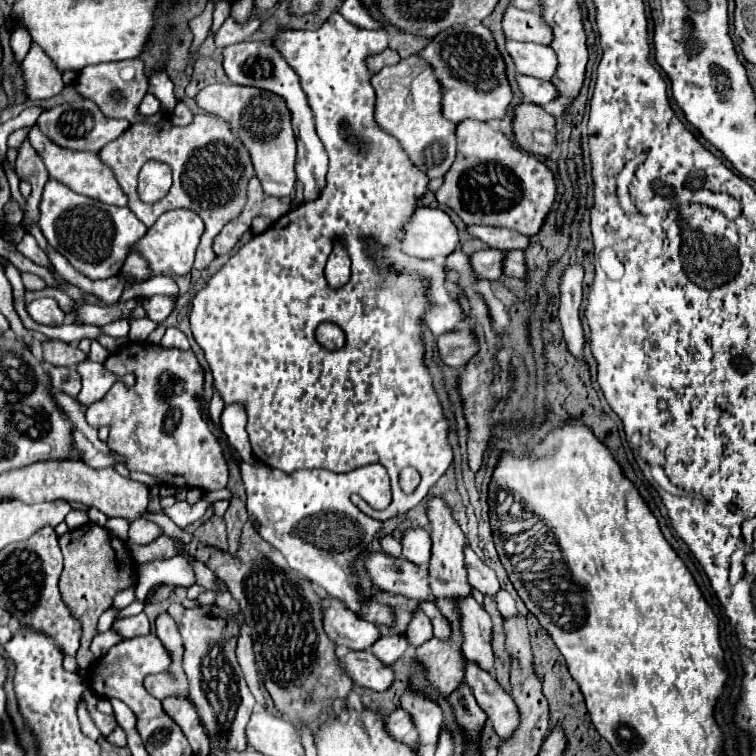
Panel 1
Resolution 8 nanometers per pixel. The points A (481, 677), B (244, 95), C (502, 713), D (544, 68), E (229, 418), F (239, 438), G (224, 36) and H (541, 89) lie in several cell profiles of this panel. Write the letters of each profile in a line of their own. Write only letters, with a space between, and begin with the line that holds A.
A C
B
D
E F
G
H

